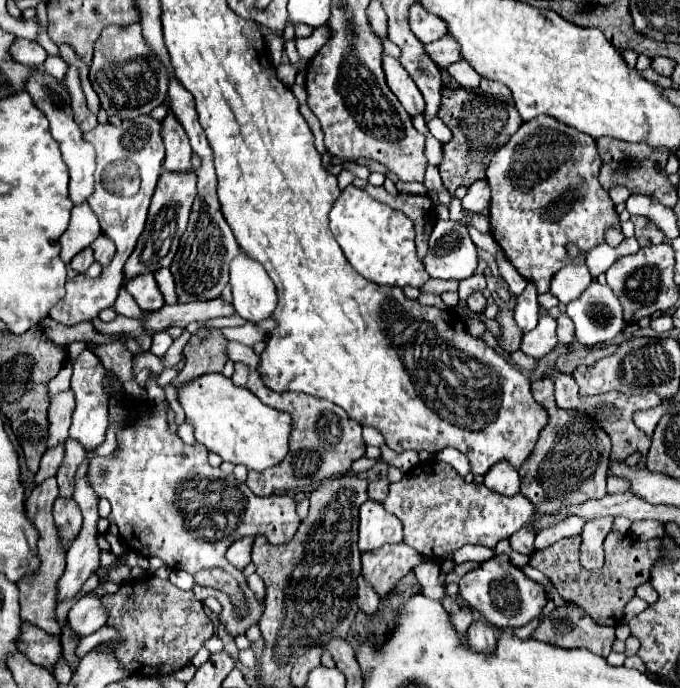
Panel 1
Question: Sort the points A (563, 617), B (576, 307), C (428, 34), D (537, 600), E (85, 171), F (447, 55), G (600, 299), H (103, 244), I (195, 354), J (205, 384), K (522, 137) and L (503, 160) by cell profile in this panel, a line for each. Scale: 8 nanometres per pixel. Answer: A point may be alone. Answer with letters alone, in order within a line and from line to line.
A
B G
C
D
E
F
H
I
J
K L

